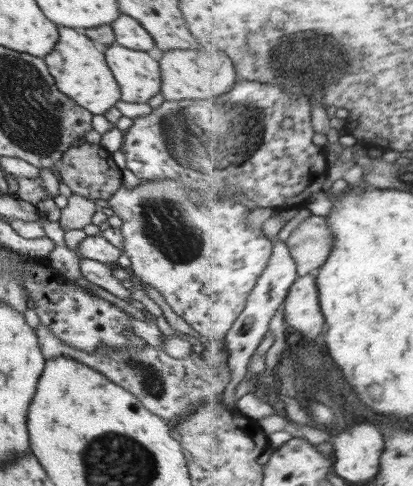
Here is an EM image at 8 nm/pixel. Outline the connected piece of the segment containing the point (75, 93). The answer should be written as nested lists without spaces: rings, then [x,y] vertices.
[[[58,27],[57,34],[57,43],[51,53],[43,58],[57,90],[85,108],[92,116],[105,115],[105,110],[120,100],[120,92],[117,81],[105,63],[103,49],[73,28]]]

